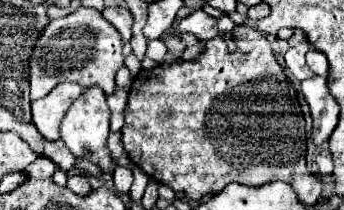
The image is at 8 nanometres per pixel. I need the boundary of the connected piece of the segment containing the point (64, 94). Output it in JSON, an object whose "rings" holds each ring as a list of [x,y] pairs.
{"rings":[[[59,84],[45,98],[35,100],[31,104],[33,122],[47,140],[59,140],[59,126],[61,126],[63,114],[67,114],[71,102],[79,98],[79,94],[83,94],[83,86]]]}

